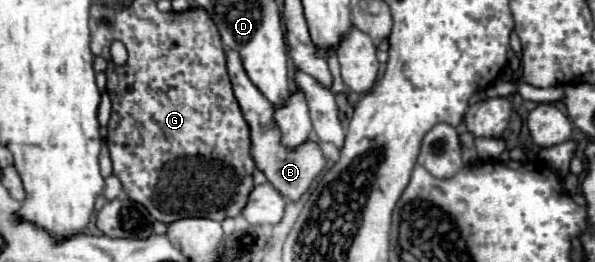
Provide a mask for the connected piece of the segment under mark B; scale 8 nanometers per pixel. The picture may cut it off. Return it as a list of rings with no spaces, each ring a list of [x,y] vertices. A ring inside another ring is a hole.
[[[228,51],[226,53],[226,61],[228,61],[228,75],[232,81],[232,89],[234,89],[234,97],[240,105],[240,111],[250,127],[250,155],[256,163],[256,169],[260,169],[268,183],[288,201],[296,203],[310,187],[310,183],[318,177],[318,173],[324,169],[326,165],[326,157],[322,159],[322,149],[320,143],[314,139],[304,141],[302,145],[298,145],[298,151],[282,145],[282,133],[278,129],[278,125],[274,123],[272,115],[274,115],[274,105],[260,93],[260,89],[248,79],[242,61],[238,57],[238,53]]]

